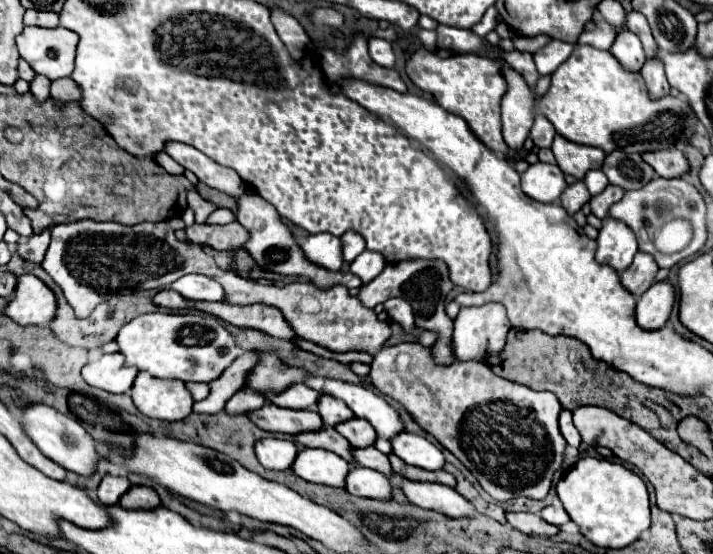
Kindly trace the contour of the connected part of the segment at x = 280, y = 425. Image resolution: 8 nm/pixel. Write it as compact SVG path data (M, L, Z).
M273 403L263 405L255 413L249 415L255 425L259 425L265 431L271 433L307 433L307 431L319 431L323 429L323 421L319 413L315 411L295 411L295 409L283 409Z

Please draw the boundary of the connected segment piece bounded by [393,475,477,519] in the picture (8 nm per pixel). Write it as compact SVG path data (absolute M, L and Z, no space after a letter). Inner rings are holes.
M395 475L393 481L403 489L403 493L413 505L419 505L423 509L435 509L445 517L455 517L455 519L473 517L477 513L477 509L463 495L459 495L455 489L447 485L417 483L417 481L403 479L399 475Z

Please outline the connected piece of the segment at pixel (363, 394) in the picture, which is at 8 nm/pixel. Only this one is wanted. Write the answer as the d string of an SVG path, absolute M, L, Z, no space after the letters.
M323 379L321 393L331 395L335 399L341 399L347 403L347 407L357 415L367 419L379 437L389 439L395 433L403 431L401 419L393 407L389 407L383 397L375 395L373 391L361 387L361 385L351 385L345 381L335 381L335 379Z

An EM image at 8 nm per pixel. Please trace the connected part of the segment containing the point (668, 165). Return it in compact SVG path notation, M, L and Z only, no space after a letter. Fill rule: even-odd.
M663 149L663 151L651 151L641 155L661 177L673 179L689 173L689 161L679 149Z

